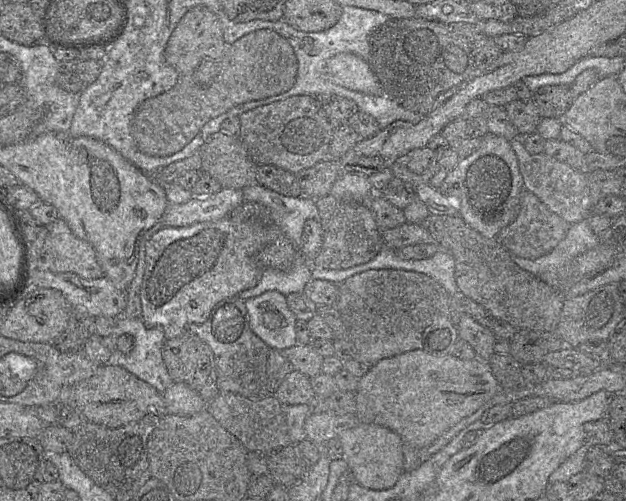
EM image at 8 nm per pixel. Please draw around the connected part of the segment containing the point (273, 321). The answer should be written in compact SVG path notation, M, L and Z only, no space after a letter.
M272 290L245 300L252 332L270 349L283 351L297 343L296 315L289 309L286 296Z

